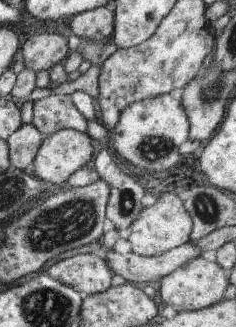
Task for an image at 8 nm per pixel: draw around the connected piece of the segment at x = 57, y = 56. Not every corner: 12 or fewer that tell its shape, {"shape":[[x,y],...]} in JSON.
{"shape":[[50,29],[26,39],[24,68],[48,71],[70,51],[66,37]]}

